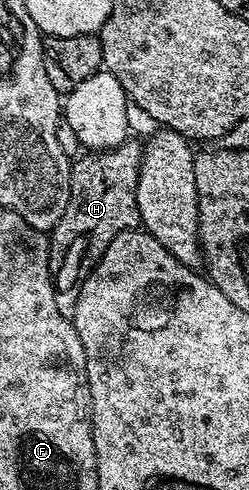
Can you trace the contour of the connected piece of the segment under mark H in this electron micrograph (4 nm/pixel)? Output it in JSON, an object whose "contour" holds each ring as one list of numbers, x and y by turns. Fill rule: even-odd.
{"contour":[[128,139,112,149,87,151,72,160,69,203,65,207,65,215,61,215,49,233,57,311,61,311,65,318,74,318,79,286,105,247,113,243,121,231,140,228,137,179,143,151,142,144]]}

